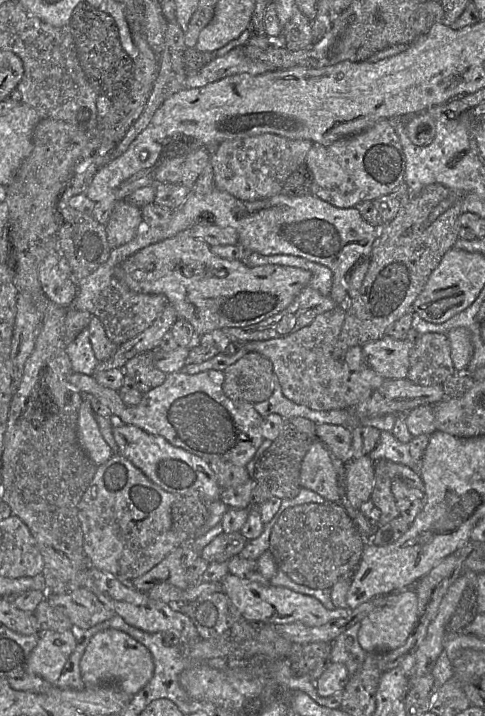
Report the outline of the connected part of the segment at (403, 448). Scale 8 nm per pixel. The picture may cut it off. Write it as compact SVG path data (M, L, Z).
M381 431L376 447L368 456L373 462L389 460L403 464L421 476L421 461L413 459L408 444L400 442L392 432Z

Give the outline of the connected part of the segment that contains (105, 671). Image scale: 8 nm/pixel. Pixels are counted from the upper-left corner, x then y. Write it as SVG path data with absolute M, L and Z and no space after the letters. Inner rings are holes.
M106 629L89 641L80 661L80 671L85 687L116 682L124 692L134 695L153 677L154 662L150 651L130 635L117 629Z

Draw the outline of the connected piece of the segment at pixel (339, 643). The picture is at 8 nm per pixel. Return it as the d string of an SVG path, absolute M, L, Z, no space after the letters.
M360 623L353 625L331 642L329 661L343 663L347 667L349 678L360 669L366 656L358 640L360 625Z

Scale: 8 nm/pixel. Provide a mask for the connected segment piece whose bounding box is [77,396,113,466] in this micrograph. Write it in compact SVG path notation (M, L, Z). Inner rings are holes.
M83 396L79 408L77 435L82 448L97 466L112 457L112 450L99 430L88 396Z

